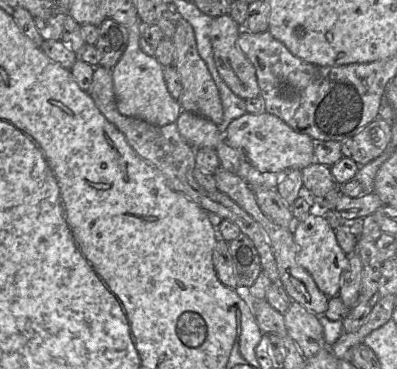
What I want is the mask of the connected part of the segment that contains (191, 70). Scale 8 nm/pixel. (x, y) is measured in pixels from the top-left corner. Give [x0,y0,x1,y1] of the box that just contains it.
[172,17,223,125]

